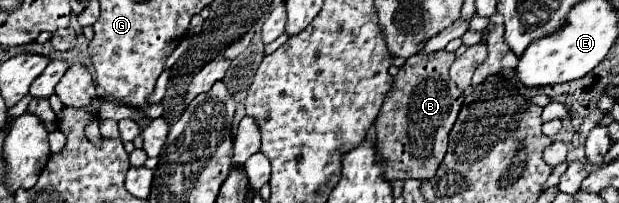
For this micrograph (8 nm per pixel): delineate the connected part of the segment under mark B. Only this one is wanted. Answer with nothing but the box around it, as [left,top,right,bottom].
[376,49,464,181]

